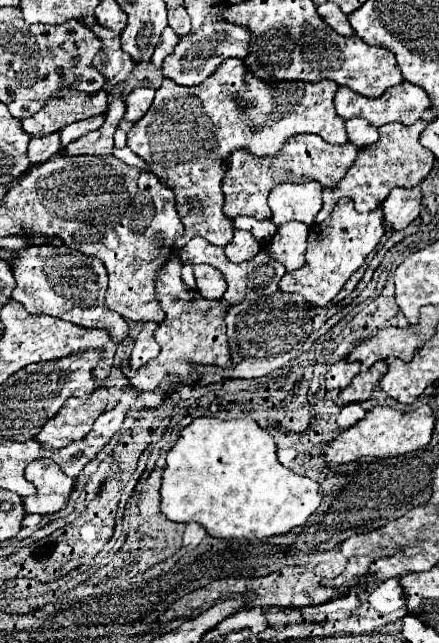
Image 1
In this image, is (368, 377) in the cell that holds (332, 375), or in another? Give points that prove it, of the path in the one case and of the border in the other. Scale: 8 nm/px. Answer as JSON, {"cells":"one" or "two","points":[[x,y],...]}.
{"cells":"two","points":[[341,390],[344,390],[351,384],[353,378],[360,372],[363,366]]}

